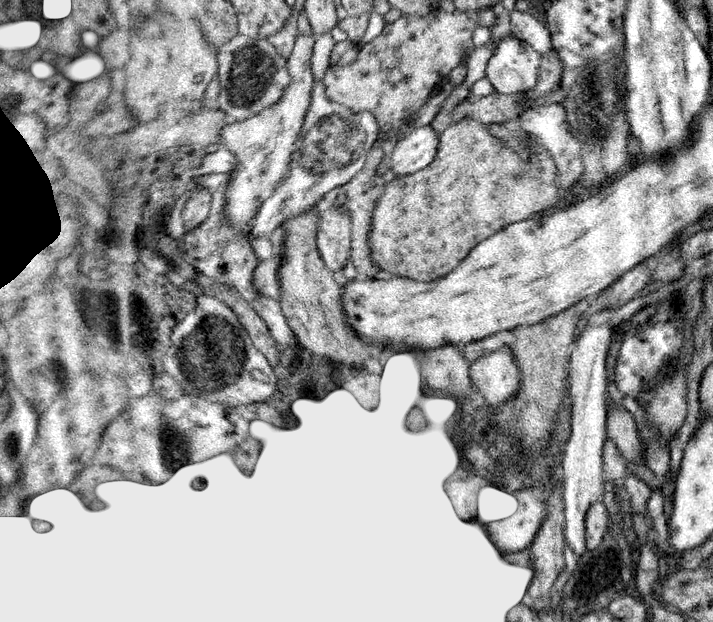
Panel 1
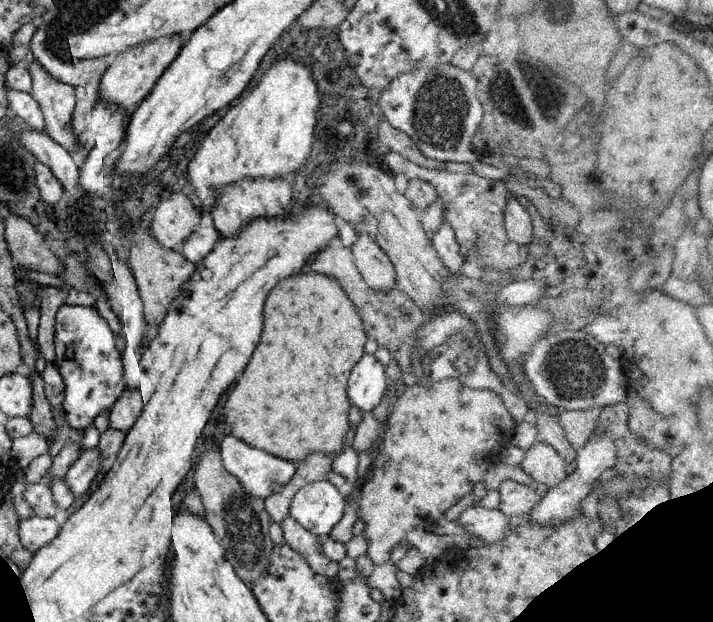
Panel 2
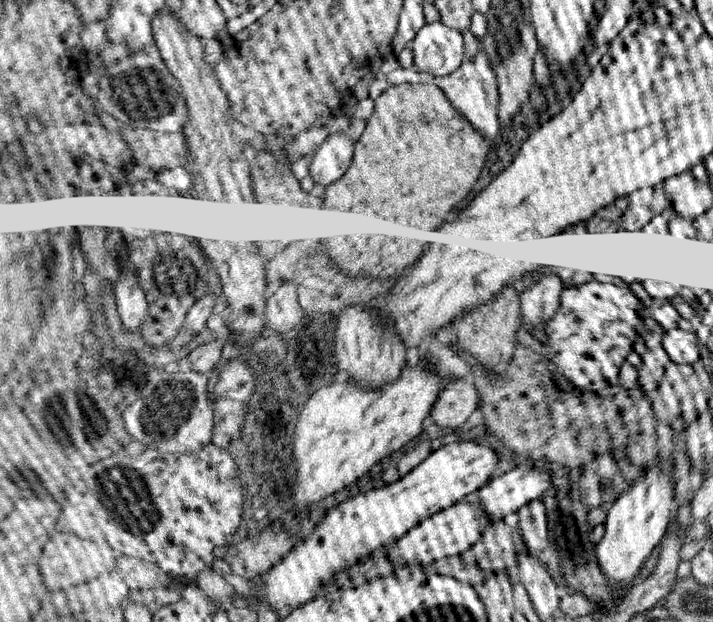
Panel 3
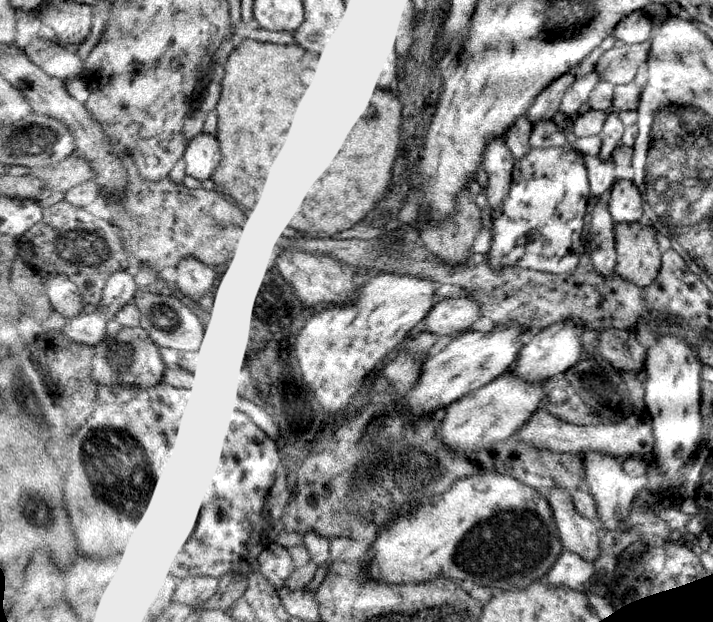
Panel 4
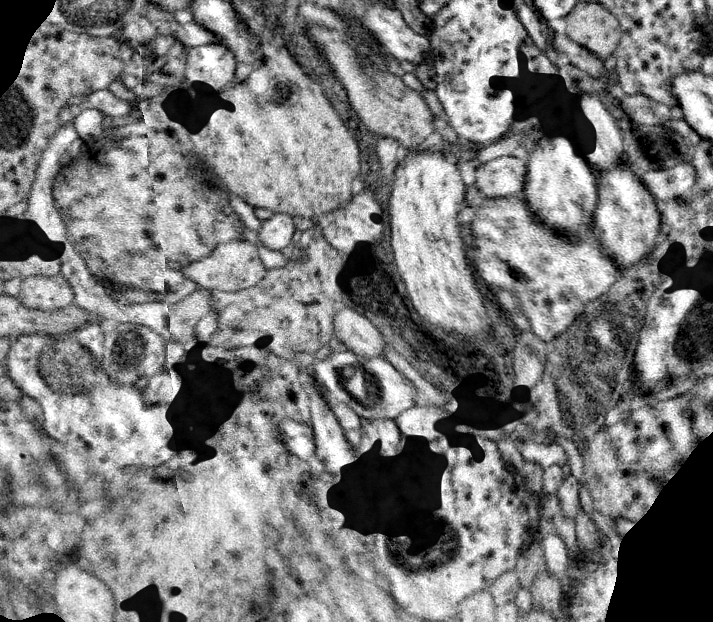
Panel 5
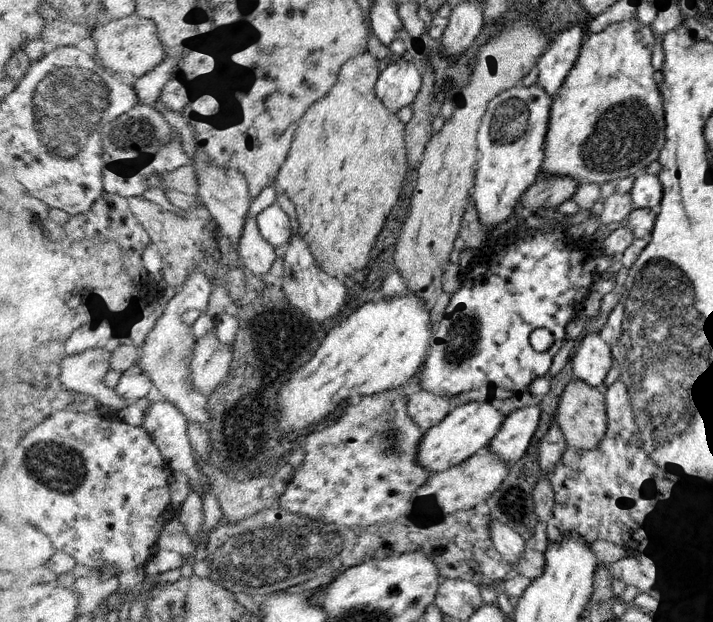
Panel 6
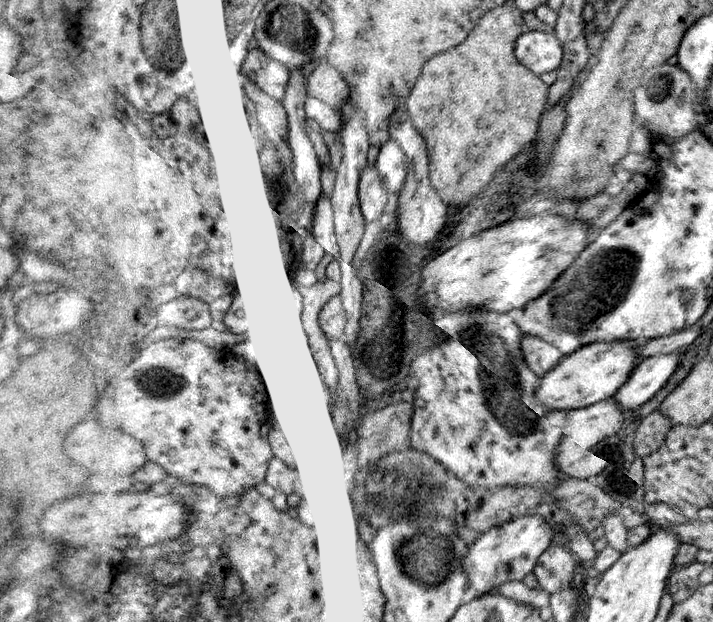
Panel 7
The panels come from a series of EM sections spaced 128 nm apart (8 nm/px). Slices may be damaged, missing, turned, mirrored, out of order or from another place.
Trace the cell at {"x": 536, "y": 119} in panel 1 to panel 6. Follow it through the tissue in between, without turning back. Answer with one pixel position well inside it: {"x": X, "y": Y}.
{"x": 467, "y": 22}

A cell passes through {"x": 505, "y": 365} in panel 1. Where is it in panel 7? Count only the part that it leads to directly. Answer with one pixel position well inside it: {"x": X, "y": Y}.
{"x": 541, "y": 354}

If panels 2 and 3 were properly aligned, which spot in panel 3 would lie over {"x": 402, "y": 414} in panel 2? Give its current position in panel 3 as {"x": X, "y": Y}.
{"x": 318, "y": 106}

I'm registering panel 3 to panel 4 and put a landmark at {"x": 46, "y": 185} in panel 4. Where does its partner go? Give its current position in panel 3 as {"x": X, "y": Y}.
{"x": 159, "y": 154}

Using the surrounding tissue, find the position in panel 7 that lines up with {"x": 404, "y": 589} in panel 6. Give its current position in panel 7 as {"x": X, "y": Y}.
{"x": 513, "y": 562}

